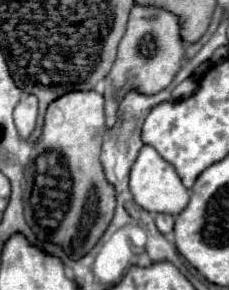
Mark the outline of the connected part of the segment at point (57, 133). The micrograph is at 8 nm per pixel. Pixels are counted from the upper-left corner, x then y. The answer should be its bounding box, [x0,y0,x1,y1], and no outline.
[25,89,115,259]

